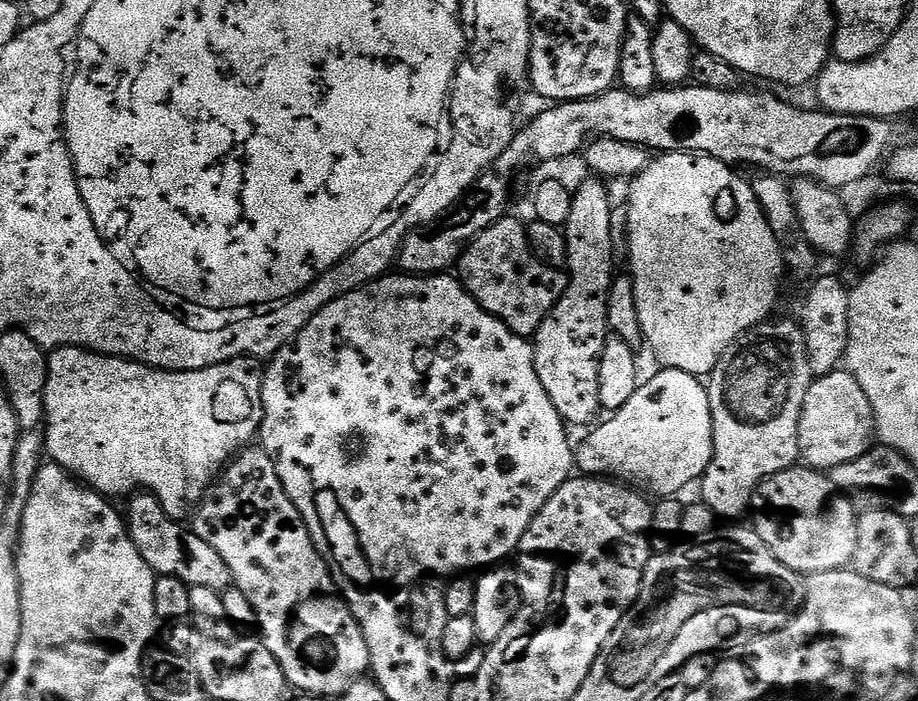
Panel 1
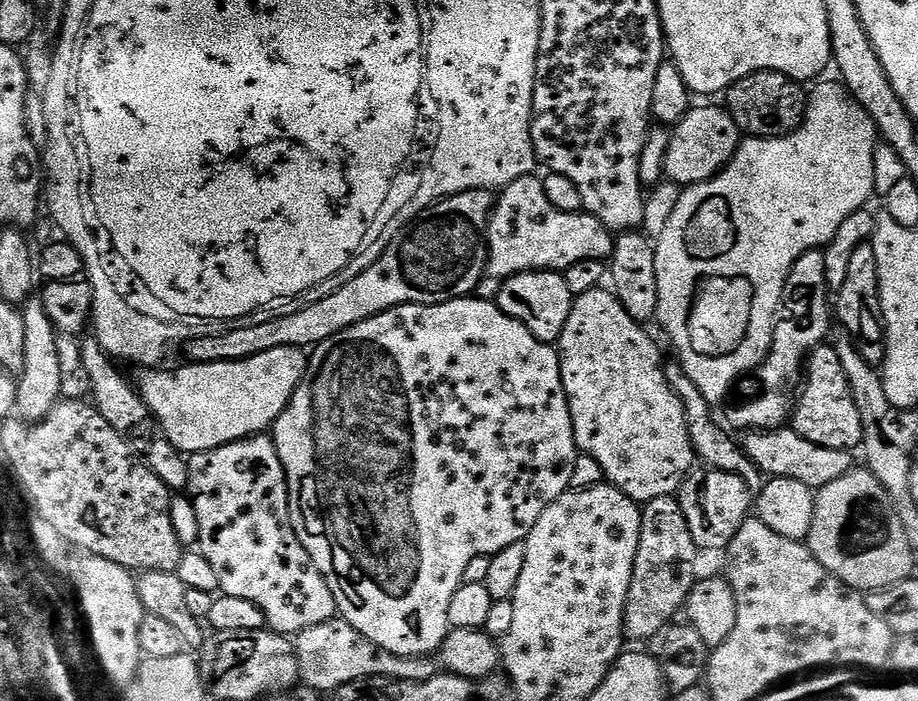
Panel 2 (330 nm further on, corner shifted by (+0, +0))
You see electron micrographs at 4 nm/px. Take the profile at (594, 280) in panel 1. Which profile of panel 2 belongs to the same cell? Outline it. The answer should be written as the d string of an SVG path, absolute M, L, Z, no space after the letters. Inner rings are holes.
M598 287L590 290L590 294L573 299L570 318L566 318L566 326L558 341L562 386L570 406L577 449L583 455L585 452L604 471L603 479L607 483L622 490L622 494L641 506L654 498L676 496L697 463L688 433L684 403L670 386L660 364L660 348L652 341L648 331L645 325L626 314L616 295Z

